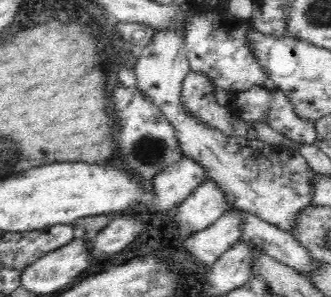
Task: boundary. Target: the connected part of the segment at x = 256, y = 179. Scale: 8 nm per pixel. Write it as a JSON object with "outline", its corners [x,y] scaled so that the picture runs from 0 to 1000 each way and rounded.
{"outline":[[[514,84],[492,98],[465,98],[462,125],[435,162],[420,162],[423,182],[408,212],[414,293],[432,306],[459,347],[483,360],[489,384],[508,397],[511,418],[532,438],[532,465],[544,502],[574,532],[601,539],[616,562],[628,603],[650,606],[677,643],[686,680],[719,704],[758,714],[816,754],[840,761],[858,778],[882,781],[891,764],[891,734],[915,700],[943,687],[946,572],[900,508],[885,502],[837,498],[837,488],[804,481],[785,468],[749,471],[716,458],[683,458],[677,448],[610,418],[547,347],[553,269],[577,239],[565,199],[565,162],[556,148],[556,104],[538,84]]]}

